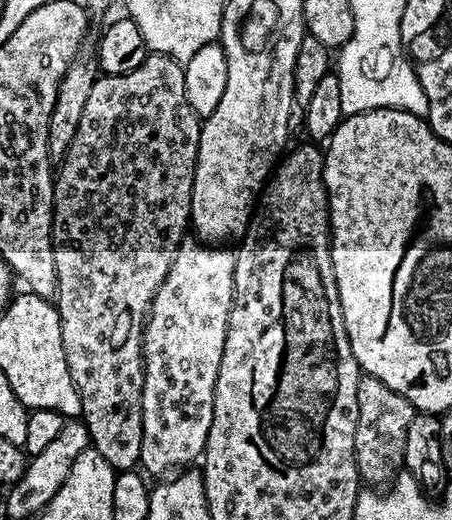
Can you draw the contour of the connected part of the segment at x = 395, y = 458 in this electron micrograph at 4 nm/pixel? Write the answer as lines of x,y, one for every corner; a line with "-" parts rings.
363,374
356,389
358,420
356,421
356,465
358,477
363,484
382,489
393,484
404,467
404,441
408,441
408,425
416,414
411,403
396,389
388,389
384,381

